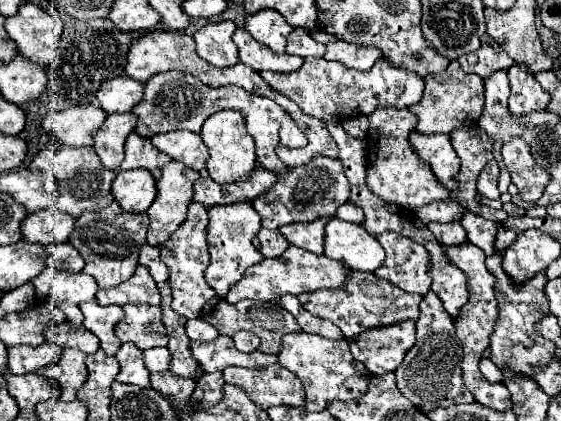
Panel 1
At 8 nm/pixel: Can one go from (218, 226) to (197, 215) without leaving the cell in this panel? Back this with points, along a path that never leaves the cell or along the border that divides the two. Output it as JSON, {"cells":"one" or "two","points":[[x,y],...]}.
{"cells":"two","points":[[209,209],[207,243],[210,263],[205,271],[205,279],[217,295]]}

